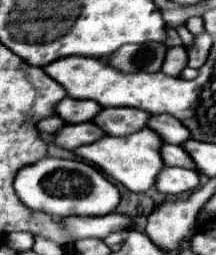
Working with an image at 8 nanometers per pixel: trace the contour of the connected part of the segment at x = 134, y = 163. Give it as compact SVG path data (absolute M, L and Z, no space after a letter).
M143 129L133 133L131 137L103 137L103 141L95 141L95 145L83 145L83 149L75 149L75 155L83 157L87 163L99 167L103 173L113 177L115 181L123 183L133 193L145 193L157 181L157 175L163 171L165 163L161 159L163 139L151 131Z

